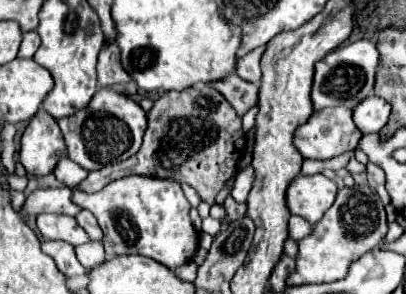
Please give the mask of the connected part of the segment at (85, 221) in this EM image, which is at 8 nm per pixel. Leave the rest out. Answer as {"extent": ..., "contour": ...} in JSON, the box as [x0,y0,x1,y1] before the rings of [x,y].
{"extent":[74,211,102,241],"contour":[[[80,211],[74,219],[90,235],[90,239],[94,239],[94,241],[102,239],[102,231],[100,231],[100,227],[98,227],[98,223],[96,223],[96,219],[94,219],[94,215],[90,211]]]}

